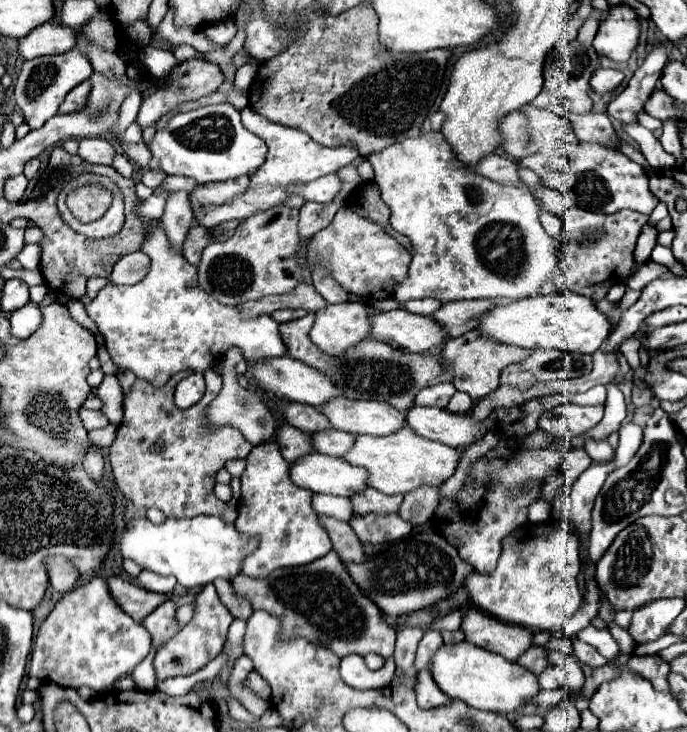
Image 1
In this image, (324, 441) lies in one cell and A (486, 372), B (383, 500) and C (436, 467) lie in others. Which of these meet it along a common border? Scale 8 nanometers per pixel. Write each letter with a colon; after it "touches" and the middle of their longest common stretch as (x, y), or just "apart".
A: apart
B: apart
C: touches (350, 448)

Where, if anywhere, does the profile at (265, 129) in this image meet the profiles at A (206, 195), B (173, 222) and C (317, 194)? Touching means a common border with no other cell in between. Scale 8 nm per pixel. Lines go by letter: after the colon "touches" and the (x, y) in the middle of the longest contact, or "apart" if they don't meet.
A: touches (227, 201)
B: touches (194, 214)
C: touches (307, 182)

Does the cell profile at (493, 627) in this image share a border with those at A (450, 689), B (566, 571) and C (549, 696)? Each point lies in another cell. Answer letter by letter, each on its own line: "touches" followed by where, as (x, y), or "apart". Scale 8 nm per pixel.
A: touches (490, 651)
B: touches (501, 620)
C: apart

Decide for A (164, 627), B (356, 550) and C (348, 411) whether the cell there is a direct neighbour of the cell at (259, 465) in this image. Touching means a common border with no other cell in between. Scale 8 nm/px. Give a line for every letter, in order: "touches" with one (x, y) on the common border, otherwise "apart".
A: apart
B: touches (327, 532)
C: apart

